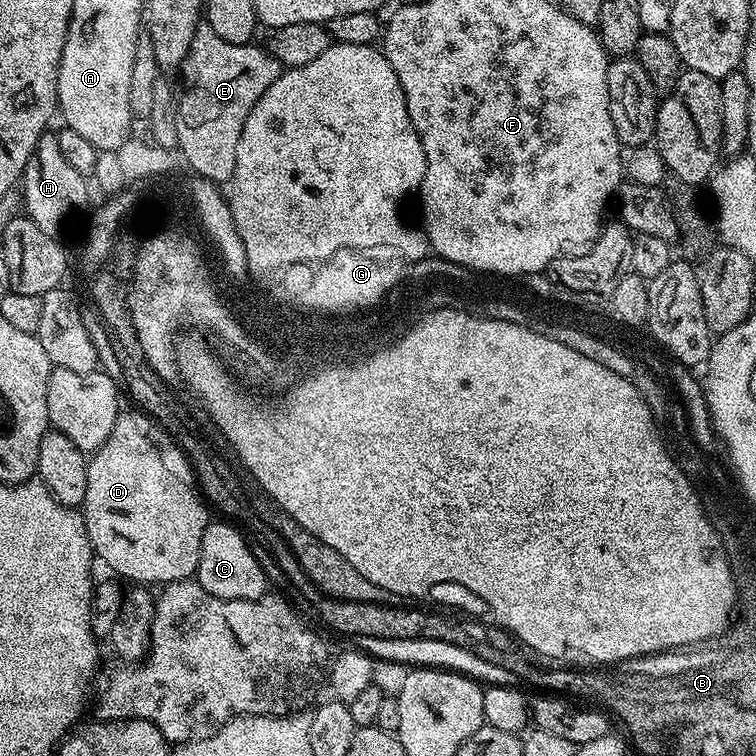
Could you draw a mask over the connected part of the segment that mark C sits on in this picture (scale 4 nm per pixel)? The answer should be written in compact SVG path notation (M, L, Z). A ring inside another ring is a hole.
M210 522L202 534L200 561L194 577L197 584L210 594L227 600L258 600L265 595L264 588L269 587L267 578L259 565L260 556L252 553L244 536L232 524Z

